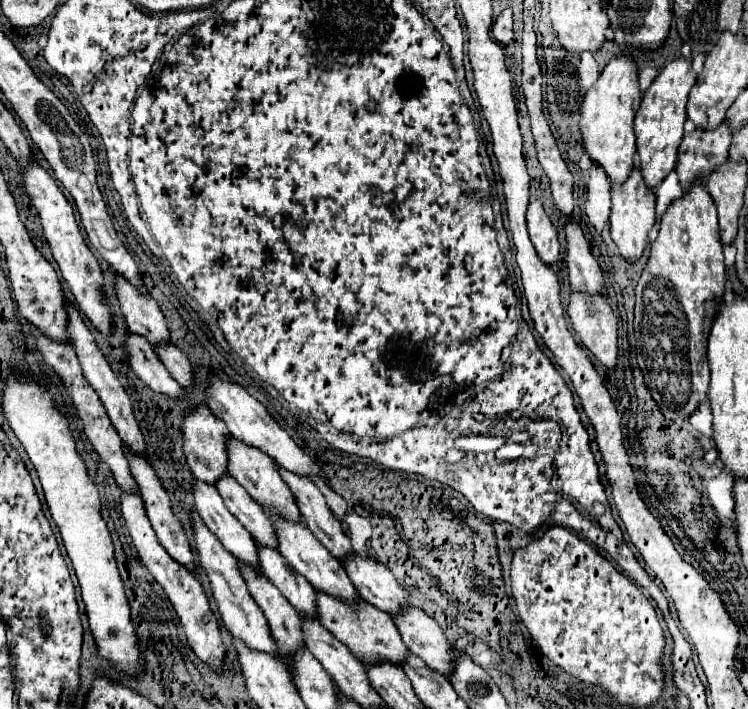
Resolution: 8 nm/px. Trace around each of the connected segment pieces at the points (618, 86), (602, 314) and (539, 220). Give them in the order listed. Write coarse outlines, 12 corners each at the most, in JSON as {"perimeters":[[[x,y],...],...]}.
{"perimeters":[[[612,56],[582,104],[584,148],[612,182],[634,166],[636,60]],[[572,292],[568,316],[584,348],[618,364],[618,318],[604,296]],[[540,200],[526,212],[528,234],[546,264],[560,258],[558,232]]]}

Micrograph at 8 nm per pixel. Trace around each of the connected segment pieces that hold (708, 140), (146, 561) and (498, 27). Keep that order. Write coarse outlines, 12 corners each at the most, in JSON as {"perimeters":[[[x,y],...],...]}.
{"perimeters":[[[694,128],[678,150],[676,172],[686,190],[728,158],[732,130]],[[138,492],[122,516],[172,602],[190,648],[222,666],[226,646],[196,576],[162,548]],[[512,10],[496,18],[492,28],[494,38],[508,44],[514,36]]]}

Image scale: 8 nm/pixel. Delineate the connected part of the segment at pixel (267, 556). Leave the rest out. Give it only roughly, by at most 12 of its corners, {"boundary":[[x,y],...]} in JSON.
{"boundary":[[260,546],[262,574],[298,614],[316,616],[314,588],[278,550]]}

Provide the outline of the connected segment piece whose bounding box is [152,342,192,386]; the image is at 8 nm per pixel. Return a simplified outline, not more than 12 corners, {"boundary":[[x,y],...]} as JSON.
{"boundary":[[170,342],[152,344],[160,362],[180,386],[190,386],[188,358]]}

